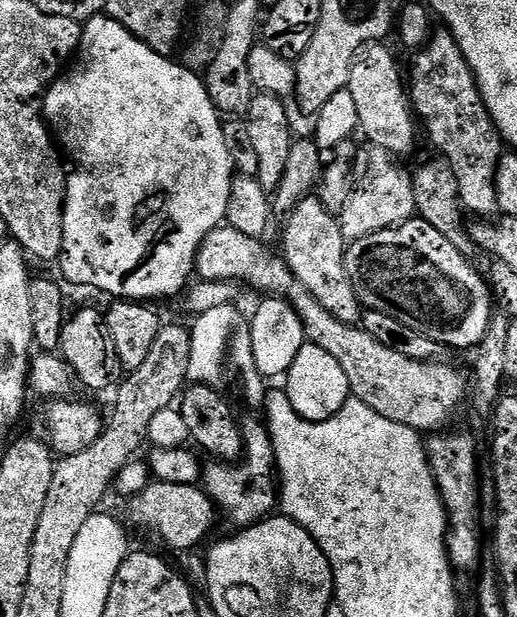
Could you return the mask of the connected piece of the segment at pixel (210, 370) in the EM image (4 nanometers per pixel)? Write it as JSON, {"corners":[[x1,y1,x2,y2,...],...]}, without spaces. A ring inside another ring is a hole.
{"corners":[[231,304,224,308,212,308,193,319,194,326,189,327,192,356,188,356,188,379,194,384,218,386,221,378,226,374,226,353,229,352,231,346,234,349,234,362,238,365,239,372,242,373,243,384,246,385,247,396,252,401,262,404,266,401,268,386,262,375,258,373,258,369,254,367,254,357,250,347,250,331,243,328,244,318,242,322,242,314,236,307,237,305]]}

